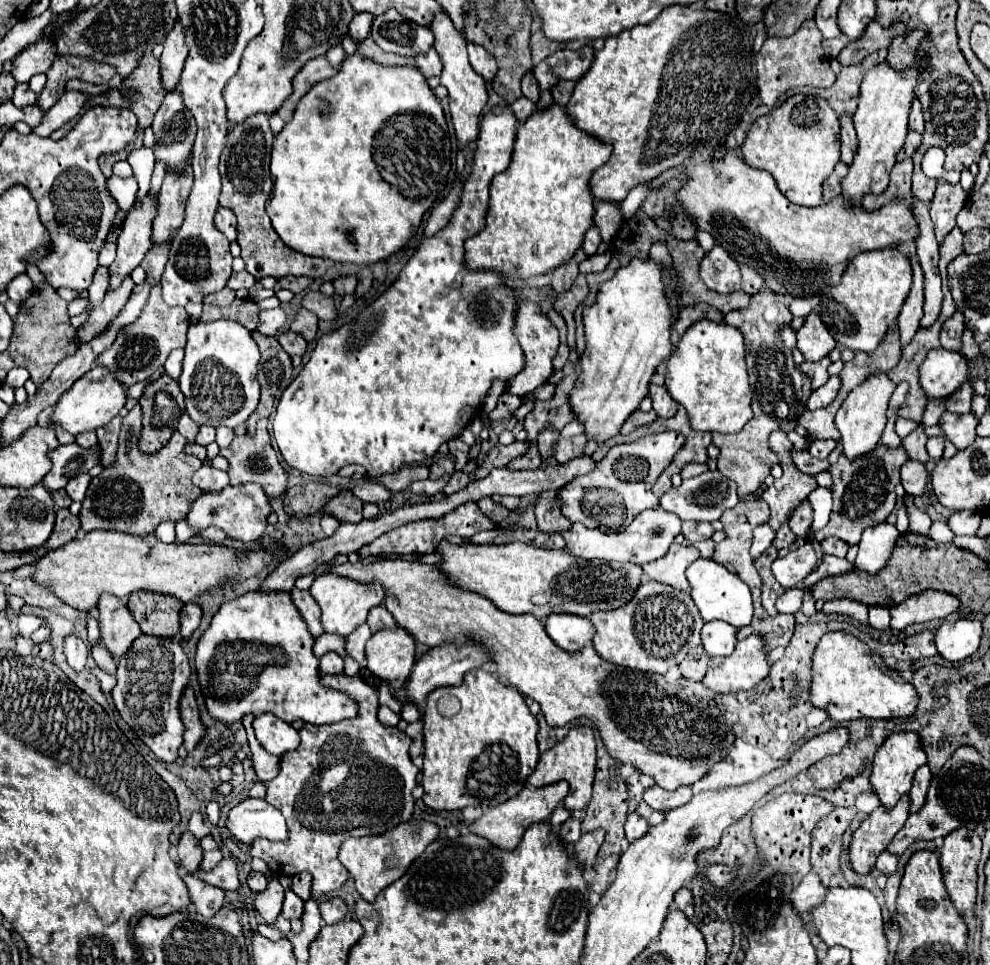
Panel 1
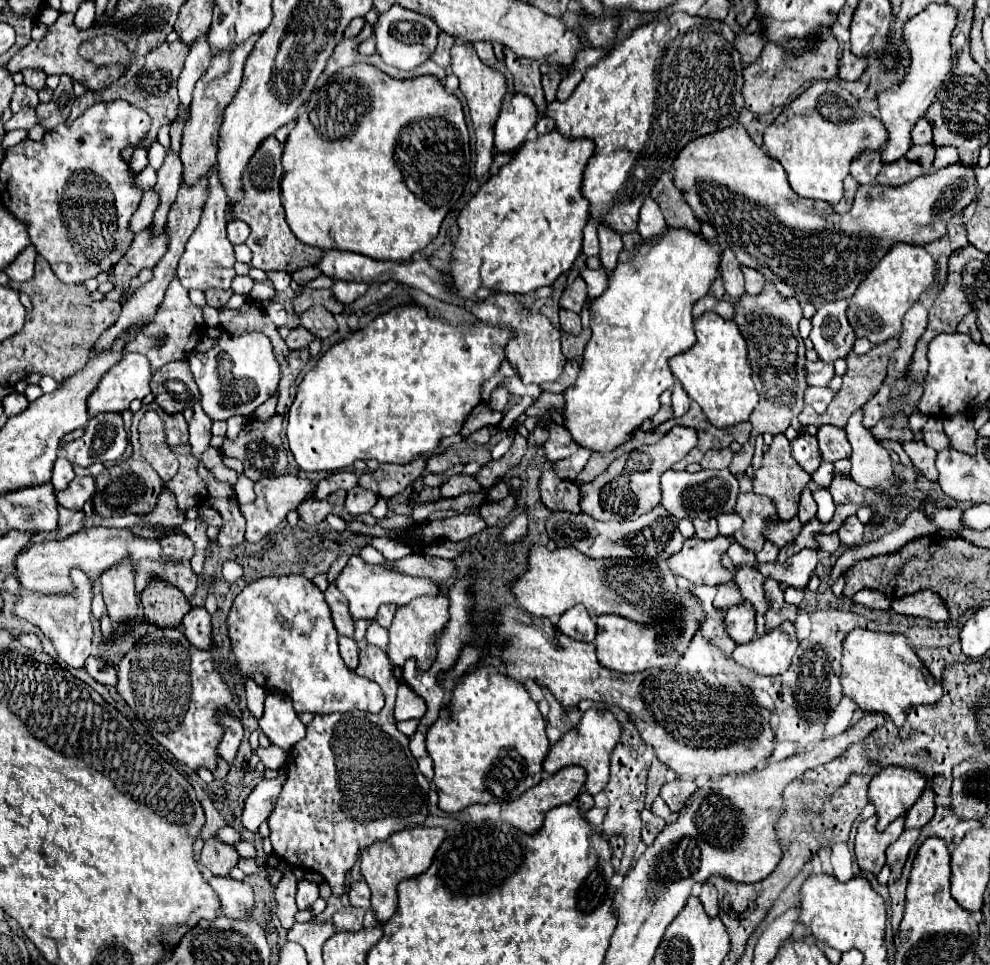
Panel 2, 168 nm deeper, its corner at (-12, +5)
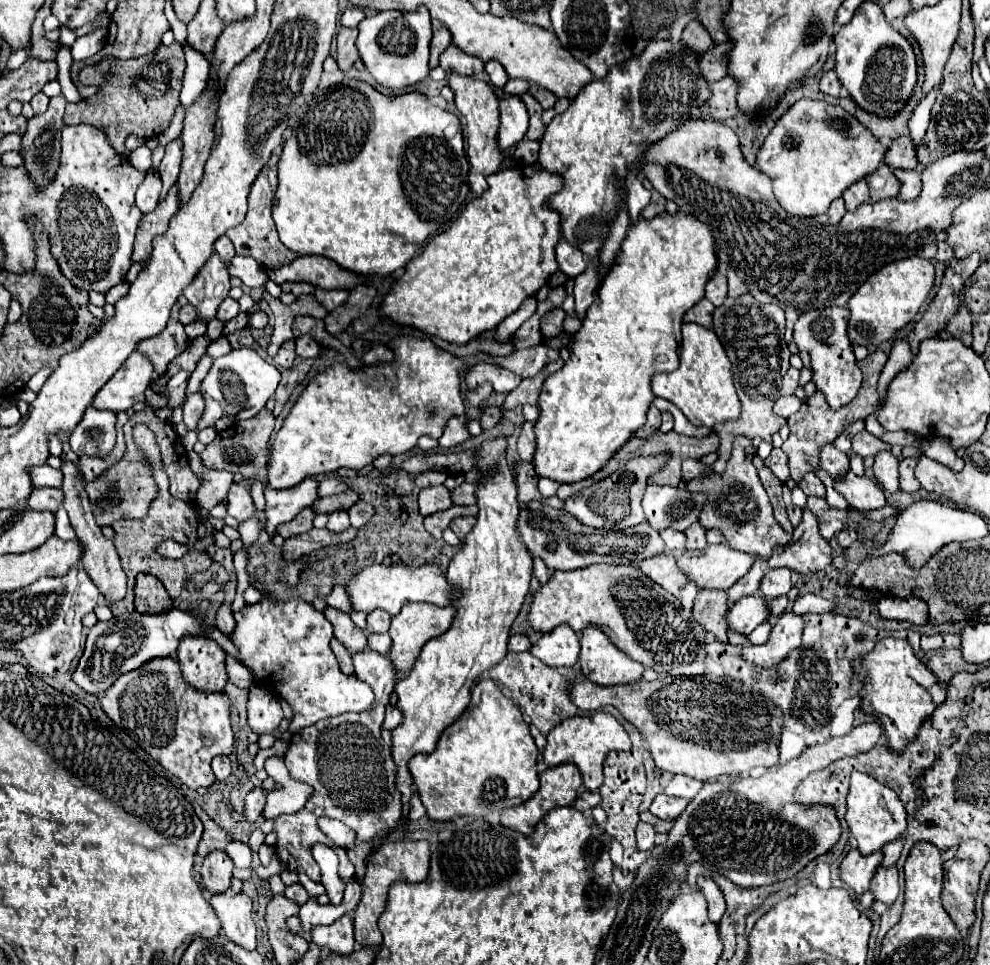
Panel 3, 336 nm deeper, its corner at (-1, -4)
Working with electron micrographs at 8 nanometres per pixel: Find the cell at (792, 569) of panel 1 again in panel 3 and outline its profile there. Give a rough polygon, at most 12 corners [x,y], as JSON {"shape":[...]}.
{"shape":[[770,569],[760,591],[774,599],[792,589],[790,569]]}

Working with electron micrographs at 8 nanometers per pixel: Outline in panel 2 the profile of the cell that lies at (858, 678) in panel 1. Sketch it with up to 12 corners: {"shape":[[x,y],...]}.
{"shape":[[903,634],[843,642],[843,694],[903,728],[943,696]]}

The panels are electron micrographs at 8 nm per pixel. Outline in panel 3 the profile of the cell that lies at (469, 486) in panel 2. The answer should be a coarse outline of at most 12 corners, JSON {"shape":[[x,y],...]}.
{"shape":[[444,485],[420,491],[420,513],[426,515],[452,507]]}

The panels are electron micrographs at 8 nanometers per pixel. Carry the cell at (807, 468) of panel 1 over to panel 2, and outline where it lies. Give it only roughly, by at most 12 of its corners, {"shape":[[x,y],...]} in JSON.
{"shape":[[801,434],[791,442],[791,456],[805,472],[821,464],[817,438]]}

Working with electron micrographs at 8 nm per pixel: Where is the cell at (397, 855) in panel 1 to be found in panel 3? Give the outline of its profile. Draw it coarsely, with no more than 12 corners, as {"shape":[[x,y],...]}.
{"shape":[[428,841],[378,846],[366,865],[356,941],[378,947],[376,923],[396,881],[424,881]]}

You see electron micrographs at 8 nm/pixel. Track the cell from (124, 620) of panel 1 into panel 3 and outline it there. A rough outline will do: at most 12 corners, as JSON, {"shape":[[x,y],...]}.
{"shape":[[64,463],[64,509],[82,567],[108,605],[126,595],[114,543],[92,517],[84,481]]}

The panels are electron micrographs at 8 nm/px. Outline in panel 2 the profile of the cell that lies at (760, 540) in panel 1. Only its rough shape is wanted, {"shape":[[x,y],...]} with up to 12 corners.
{"shape":[[765,544],[755,554],[757,562],[753,568],[765,562],[775,562],[779,548],[775,544]]}

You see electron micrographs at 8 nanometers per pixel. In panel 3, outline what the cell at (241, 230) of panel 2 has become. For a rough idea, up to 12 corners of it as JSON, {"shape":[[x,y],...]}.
{"shape":[[222,235],[214,249],[224,263],[236,253],[228,235]]}

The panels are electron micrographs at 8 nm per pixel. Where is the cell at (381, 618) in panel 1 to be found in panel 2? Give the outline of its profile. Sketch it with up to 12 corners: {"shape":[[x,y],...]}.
{"shape":[[383,604],[375,616],[375,622],[391,624],[397,606]]}

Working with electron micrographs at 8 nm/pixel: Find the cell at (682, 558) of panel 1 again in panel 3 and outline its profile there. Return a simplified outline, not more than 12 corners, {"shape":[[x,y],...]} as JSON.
{"shape":[[726,543],[676,557],[698,589],[730,589],[754,555]]}

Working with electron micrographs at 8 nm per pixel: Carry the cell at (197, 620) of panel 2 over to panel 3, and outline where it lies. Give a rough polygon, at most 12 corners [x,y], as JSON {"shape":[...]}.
{"shape":[[184,637],[178,663],[190,685],[222,691],[228,679],[222,647]]}

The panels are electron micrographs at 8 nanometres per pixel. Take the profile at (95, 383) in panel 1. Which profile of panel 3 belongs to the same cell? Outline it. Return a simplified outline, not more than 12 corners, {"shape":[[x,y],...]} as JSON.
{"shape":[[140,353],[96,393],[92,407],[112,413],[144,401],[152,363]]}

